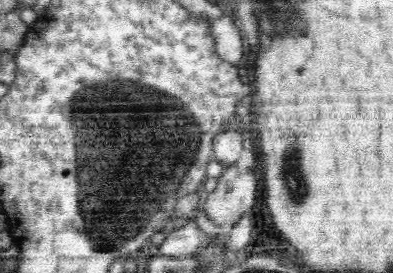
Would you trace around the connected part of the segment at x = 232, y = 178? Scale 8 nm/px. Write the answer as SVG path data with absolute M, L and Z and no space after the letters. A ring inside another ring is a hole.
M236 164L225 167L218 186L210 193L205 202L205 213L212 223L235 224L244 214L250 214L254 207L256 179L253 170L241 173Z

